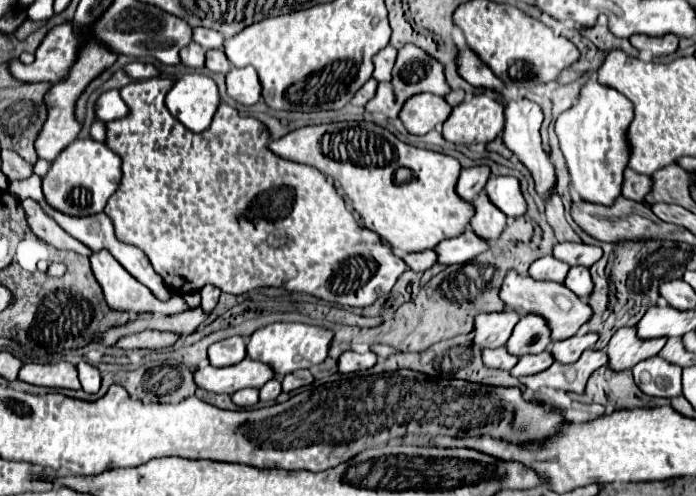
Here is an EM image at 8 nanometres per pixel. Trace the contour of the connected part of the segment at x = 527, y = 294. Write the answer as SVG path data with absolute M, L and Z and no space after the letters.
M513 269L509 275L505 275L499 297L501 297L501 301L505 301L505 307L513 309L519 315L537 313L539 317L545 317L545 321L549 323L549 329L553 333L553 341L573 337L577 333L577 329L591 317L591 307L587 303L583 303L575 293L565 289L565 285L553 283L553 281L535 281L529 275L513 273Z

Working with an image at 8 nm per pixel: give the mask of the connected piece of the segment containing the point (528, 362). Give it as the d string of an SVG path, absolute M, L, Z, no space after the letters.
M543 351L543 353L537 353L537 355L525 355L519 359L519 363L509 371L513 377L523 377L523 375L535 375L535 373L541 373L545 371L547 367L553 365L553 357L549 351Z

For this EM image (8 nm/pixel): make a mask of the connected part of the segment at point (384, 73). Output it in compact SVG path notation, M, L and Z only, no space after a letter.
M391 45L385 47L383 51L379 51L379 53L375 55L375 59L373 59L373 63L375 63L373 77L375 77L377 81L389 81L391 71L393 71L393 61L395 61L395 57L397 57L397 49L393 49Z

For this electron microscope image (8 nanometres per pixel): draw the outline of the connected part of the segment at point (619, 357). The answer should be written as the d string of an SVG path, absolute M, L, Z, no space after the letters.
M623 327L611 337L611 341L607 345L609 367L613 371L633 369L633 365L637 365L639 361L645 361L649 357L659 355L665 341L667 341L665 337L643 341L637 337L635 327Z

